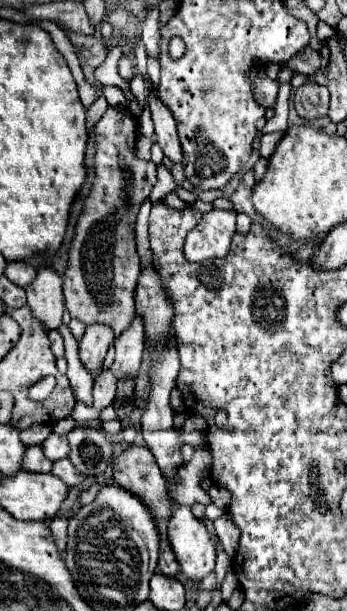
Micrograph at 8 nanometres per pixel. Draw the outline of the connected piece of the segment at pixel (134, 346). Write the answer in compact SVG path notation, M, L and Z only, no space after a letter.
M136 315L132 319L130 327L114 343L116 359L114 359L112 371L116 373L116 377L138 373L138 367L140 367L140 361L142 361L142 355L144 355L144 347L146 347L144 323L140 319L142 317Z

